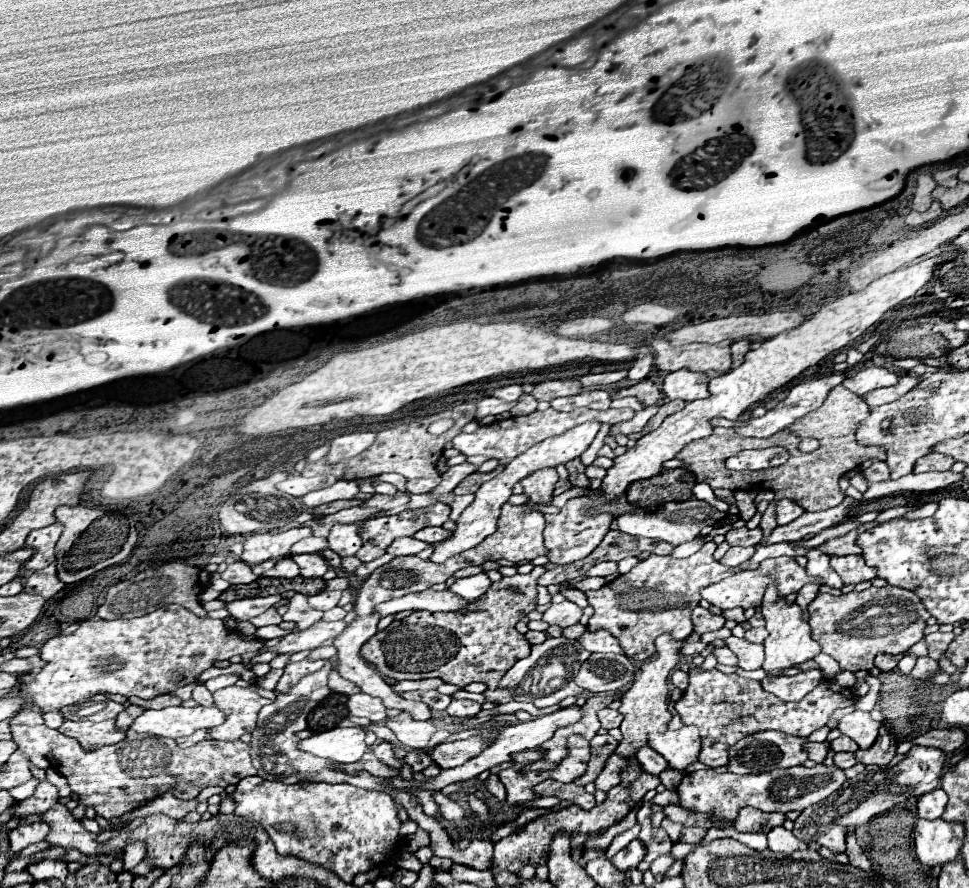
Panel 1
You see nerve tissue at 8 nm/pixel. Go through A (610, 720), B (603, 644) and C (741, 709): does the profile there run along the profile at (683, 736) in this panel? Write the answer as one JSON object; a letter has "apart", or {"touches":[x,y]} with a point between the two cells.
{"A":"apart","B":"apart","C":{"touches":[699,737]}}

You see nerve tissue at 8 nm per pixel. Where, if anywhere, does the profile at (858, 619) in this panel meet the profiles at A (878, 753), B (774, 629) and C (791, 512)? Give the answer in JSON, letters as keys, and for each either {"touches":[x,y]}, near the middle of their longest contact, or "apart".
{"A":"apart","B":{"touches":[812,636]},"C":"apart"}

